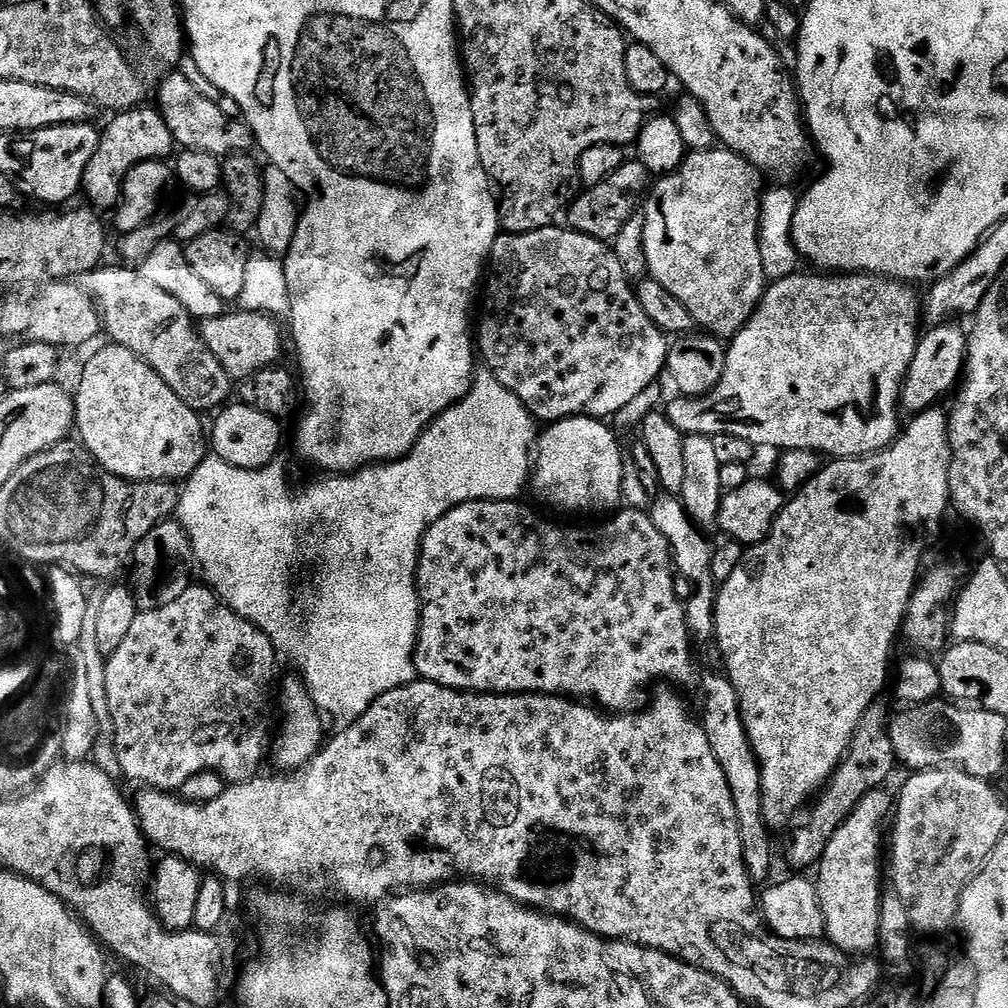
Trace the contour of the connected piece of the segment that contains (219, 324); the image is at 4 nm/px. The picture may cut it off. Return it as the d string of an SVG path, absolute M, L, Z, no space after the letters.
M243 310L225 311L223 316L210 318L199 325L200 337L208 349L222 362L225 370L231 373L233 381L240 382L253 376L258 370L271 368L277 363L280 351L286 344L286 336L280 333L277 317L267 312L247 312Z

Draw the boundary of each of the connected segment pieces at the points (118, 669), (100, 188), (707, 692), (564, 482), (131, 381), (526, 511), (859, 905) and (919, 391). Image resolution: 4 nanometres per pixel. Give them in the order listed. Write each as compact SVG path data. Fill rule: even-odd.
M207 586L187 588L182 598L174 598L170 606L145 612L137 611L126 638L118 645L118 650L114 650L114 654L107 657L105 664L108 665L104 668L104 700L108 703L108 716L112 719L112 740L116 743L117 766L130 779L137 780L140 786L151 786L161 790L183 789L184 783L194 778L194 774L203 772L219 772L228 782L252 779L263 769L260 767L264 764L264 755L267 752L269 755L270 745L274 740L272 704L274 708L274 689L277 687L276 660L278 661L278 653L268 635L261 628L255 628L245 616L240 616L233 608L229 608L223 599Z
M137 106L121 111L108 124L108 129L103 129L100 145L90 158L90 166L86 166L84 175L83 195L88 195L87 203L97 209L115 209L122 199L124 179L134 166L147 160L164 160L173 155L174 141L170 126L162 118L162 114L149 106Z
M727 675L708 676L704 680L704 716L702 723L706 738L710 738L710 750L726 774L730 794L736 803L736 813L740 819L740 833L744 836L744 855L753 881L760 882L768 876L772 868L772 836L764 821L764 799L762 798L762 774L754 746L744 725L744 713L740 710L740 699L736 687Z
M569 416L566 420L557 420L549 423L548 428L539 433L534 449L534 467L532 475L530 477L530 488L531 491L536 491L536 496L544 504L549 504L552 508L561 508L564 512L604 512L608 514L617 507L616 503L621 503L624 495L624 474L626 471L626 465L624 465L624 456L620 453L620 444L616 441L616 436L607 428L605 421L600 418L593 418L591 416Z
M108 342L105 343L105 345L105 348L98 349L97 352L85 362L84 369L80 372L80 385L74 388L74 399L76 402L76 422L74 428L78 436L80 432L79 443L87 448L88 453L96 459L97 465L99 465L103 471L112 472L116 476L121 476L124 480L187 481L192 471L206 458L206 428L205 425L204 428L200 425L201 417L190 406L186 406L186 402L182 402L182 398L178 398L178 394L174 394L174 390L170 390L168 383L165 382L141 356L131 352L129 348L122 347L121 344Z
M519 499L515 500L468 500L464 504L460 504L442 518L438 518L438 522L434 522L426 530L423 540L420 541L420 566L418 569L418 591L420 594L420 639L416 641L416 674L419 679L429 680L438 686L446 686L447 688L457 688L460 692L514 692L517 694L539 694L542 696L567 696L569 698L587 698L589 701L595 702L601 709L611 710L616 714L623 714L629 710L635 709L636 704L640 700L640 695L644 692L644 687L651 680L660 680L656 682L671 682L673 685L692 684L696 680L696 656L692 653L694 649L694 633L688 623L688 613L686 611L685 601L680 600L680 596L676 593L676 580L674 575L674 565L672 558L672 549L669 548L666 538L659 532L658 528L652 521L651 515L644 510L623 510L617 511L615 514L609 515L605 524L600 524L597 528L567 528L564 524L555 524L552 520L547 520L544 516L539 516L532 508L520 504Z
M877 790L874 792L868 792L860 801L858 806L854 806L854 810L846 817L845 820L840 824L838 831L833 834L830 838L830 842L824 847L824 855L818 865L818 871L820 871L820 880L815 881L816 889L820 891L820 905L824 911L824 930L827 939L831 944L842 949L842 951L849 954L872 954L877 951L880 942L880 898L882 895L882 887L880 888L880 831L884 828L884 819L889 819L890 813L894 808L893 797L887 796L887 791Z
M956 322L938 324L921 335L914 350L914 362L910 362L910 370L900 391L900 407L905 413L915 414L937 407L940 399L959 385L968 354L969 333L965 329L963 332L958 325Z

